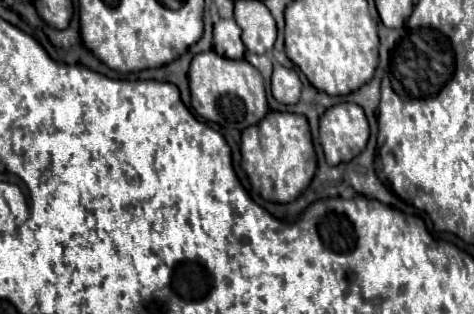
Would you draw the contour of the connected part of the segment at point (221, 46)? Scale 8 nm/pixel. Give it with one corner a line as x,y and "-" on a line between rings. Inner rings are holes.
220,19
214,23
214,51
226,59
244,59
246,47
234,19

